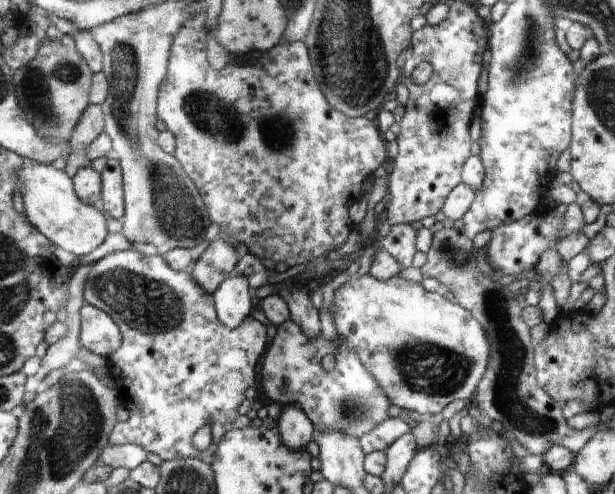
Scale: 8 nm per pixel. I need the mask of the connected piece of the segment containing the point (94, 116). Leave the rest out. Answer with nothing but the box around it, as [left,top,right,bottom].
[64,106,104,178]

